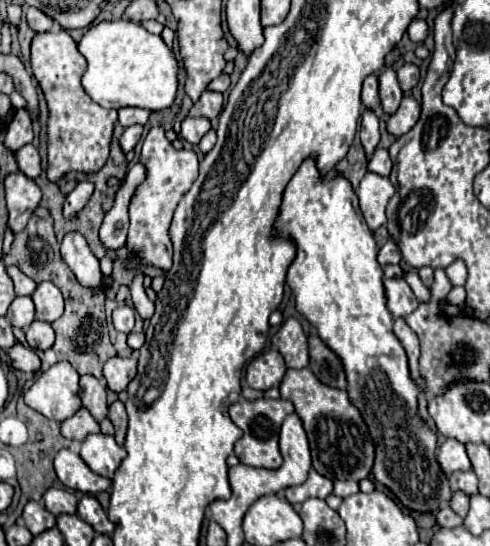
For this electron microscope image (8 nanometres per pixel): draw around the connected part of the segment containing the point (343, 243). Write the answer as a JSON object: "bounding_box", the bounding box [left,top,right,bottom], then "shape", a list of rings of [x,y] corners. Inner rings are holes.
{"bounding_box":[277,159,451,513],"shape":[[[307,159],[295,177],[289,181],[279,219],[277,233],[291,237],[297,243],[297,257],[287,269],[287,285],[295,295],[297,311],[317,329],[323,343],[341,359],[347,375],[347,393],[351,403],[361,411],[375,445],[373,479],[385,485],[407,511],[437,513],[451,499],[447,475],[437,463],[437,435],[431,431],[417,413],[419,385],[411,379],[407,355],[393,333],[393,315],[387,309],[383,269],[377,263],[377,243],[367,227],[351,183],[339,175],[321,177],[311,159]]]}

